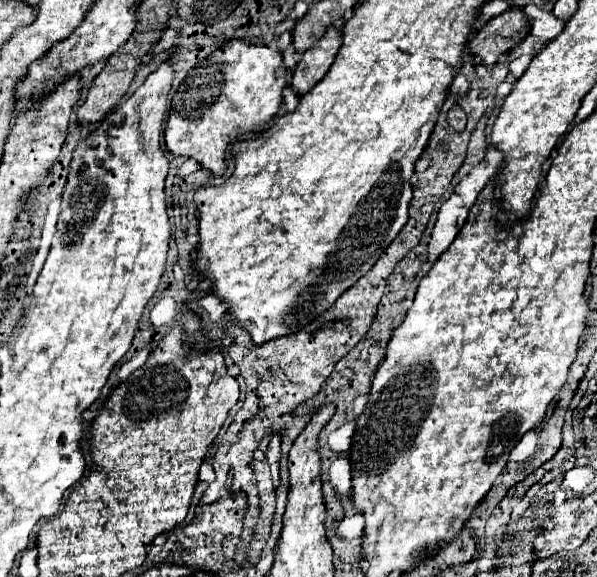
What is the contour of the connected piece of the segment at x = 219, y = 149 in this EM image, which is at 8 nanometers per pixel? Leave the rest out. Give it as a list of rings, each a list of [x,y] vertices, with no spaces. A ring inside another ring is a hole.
[[[244,40],[224,42],[188,72],[172,98],[172,110],[166,122],[168,150],[176,156],[196,158],[202,168],[214,174],[224,174],[226,146],[238,134],[264,126],[278,112],[286,84],[282,52]]]

